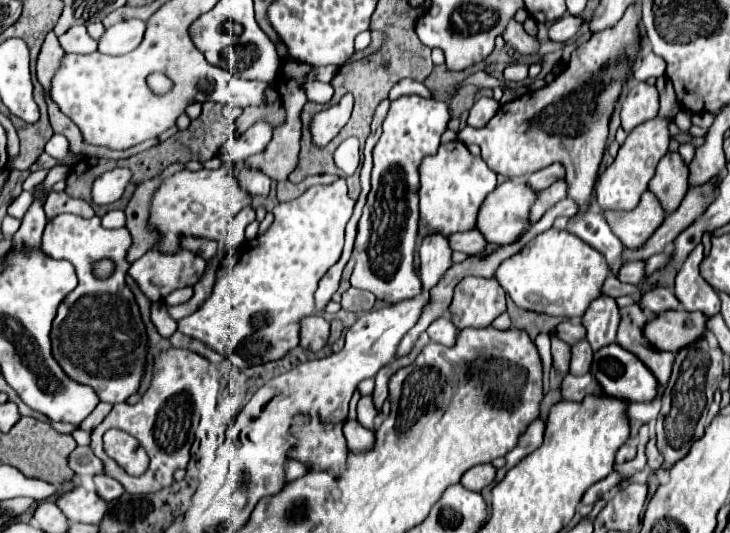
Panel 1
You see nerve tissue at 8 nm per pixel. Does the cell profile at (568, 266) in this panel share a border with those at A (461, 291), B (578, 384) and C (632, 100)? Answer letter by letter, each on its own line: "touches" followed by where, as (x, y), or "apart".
A: touches (501, 286)
B: apart
C: apart

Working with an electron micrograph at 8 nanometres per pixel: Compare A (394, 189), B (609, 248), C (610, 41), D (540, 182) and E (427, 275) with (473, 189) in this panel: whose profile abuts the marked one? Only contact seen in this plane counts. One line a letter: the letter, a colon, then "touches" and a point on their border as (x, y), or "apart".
A: touches (419, 187)
B: apart
C: touches (487, 165)
D: apart
E: touches (434, 233)

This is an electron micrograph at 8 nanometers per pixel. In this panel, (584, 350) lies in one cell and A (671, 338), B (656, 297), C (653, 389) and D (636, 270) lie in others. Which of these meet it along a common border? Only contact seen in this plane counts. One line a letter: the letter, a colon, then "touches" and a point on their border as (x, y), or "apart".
A: apart
B: apart
C: touches (592, 361)
D: apart

